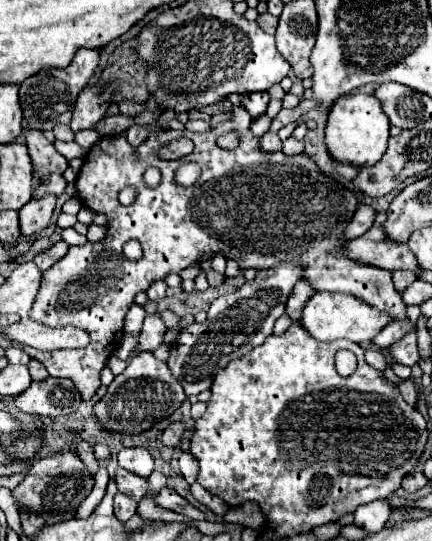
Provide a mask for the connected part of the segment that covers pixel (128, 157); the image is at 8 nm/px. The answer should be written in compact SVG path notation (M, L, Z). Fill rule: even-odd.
M234 106L234 116L228 122L218 124L206 134L192 134L188 130L176 132L176 130L164 130L158 134L152 134L146 142L142 142L138 148L132 148L124 134L122 136L104 136L100 138L88 152L88 158L84 160L82 170L78 172L76 178L76 192L84 206L88 206L94 212L102 212L108 216L108 232L106 238L100 244L84 244L84 246L70 246L68 254L58 260L52 268L44 272L44 282L36 294L36 300L30 310L30 320L56 328L56 326L76 326L82 328L90 334L90 344L88 348L80 350L36 350L32 346L20 346L24 352L30 356L38 356L40 362L48 368L52 376L64 376L70 378L78 392L82 394L84 400L90 400L96 390L100 388L100 370L108 362L108 358L116 352L116 348L122 342L122 324L124 316L130 310L134 296L138 292L146 292L154 282L164 280L172 272L182 272L186 266L196 264L204 258L212 258L216 254L222 254L226 258L234 258L240 268L268 268L274 266L280 260L292 260L292 258L302 258L306 254L312 254L312 276L308 280L312 282L312 288L322 292L344 292L352 294L370 306L374 306L380 312L386 312L392 316L392 320L404 322L406 316L406 304L402 302L400 294L392 286L392 274L388 270L380 270L376 266L364 266L358 262L348 262L344 258L344 246L336 246L332 250L332 238L344 230L344 222L352 218L356 212L358 200L352 190L342 186L340 182L328 178L326 174L320 172L320 168L306 156L284 156L282 152L262 152L258 148L258 138L252 136L250 132L250 114L244 108ZM226 132L238 132L240 134L240 144L234 150L224 150L216 144L220 134ZM178 138L190 138L194 142L194 152L178 158L178 160L162 160L158 156L158 150L168 146L172 140ZM182 162L198 162L202 166L202 176L196 186L192 188L182 188L174 182L174 170ZM148 166L156 166L162 172L162 182L156 188L146 188L142 182L142 174ZM126 186L136 188L136 198L130 206L122 206L118 202L120 190ZM130 240L138 240L142 244L144 256L138 262L128 262L122 254L122 246Z

